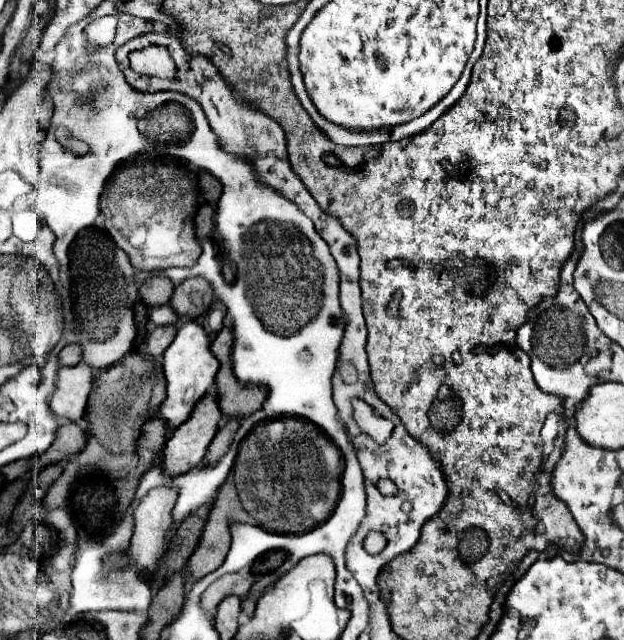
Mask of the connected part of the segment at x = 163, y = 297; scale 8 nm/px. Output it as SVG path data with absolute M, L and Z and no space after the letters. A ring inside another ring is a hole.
M151 277L141 285L141 299L147 307L167 305L173 293L173 283L167 277Z

